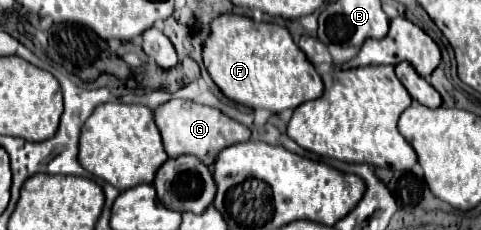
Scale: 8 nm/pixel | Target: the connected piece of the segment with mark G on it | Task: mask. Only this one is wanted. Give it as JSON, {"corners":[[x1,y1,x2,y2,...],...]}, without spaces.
{"corners":[[171,99,163,103,161,107,157,107,155,123,161,131,163,145,169,157,179,157,179,155,189,153,189,155,199,157,205,165,213,165,223,149,235,143,243,143,251,137,251,131,245,125,227,117,223,111,193,103,193,101,185,101,185,99]]}

